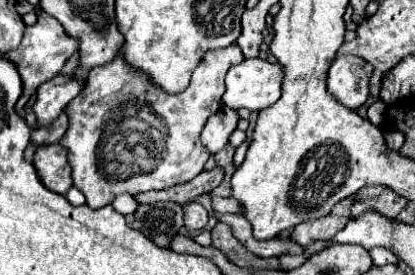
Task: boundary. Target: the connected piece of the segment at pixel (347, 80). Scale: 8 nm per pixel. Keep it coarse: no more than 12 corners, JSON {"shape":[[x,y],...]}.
{"shape":[[359,57],[335,59],[329,93],[347,109],[369,97],[373,66]]}

